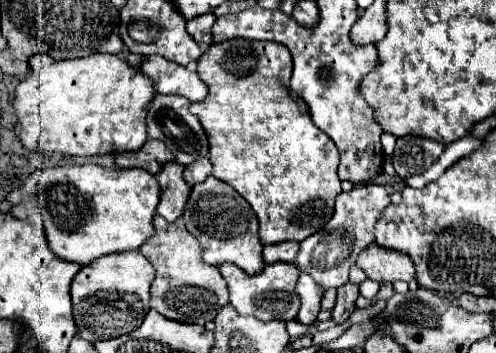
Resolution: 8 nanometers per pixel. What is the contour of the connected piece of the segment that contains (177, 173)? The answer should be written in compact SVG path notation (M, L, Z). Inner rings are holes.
M175 161L165 163L163 169L155 175L155 179L161 187L161 201L157 205L157 213L171 223L181 217L187 197L191 193L191 185L187 185L183 179L183 165Z

